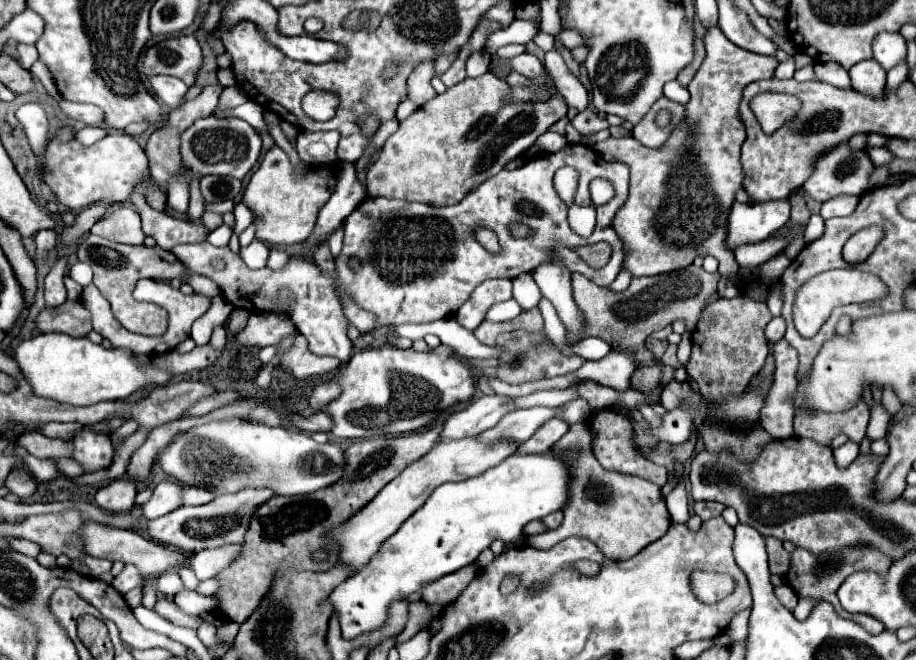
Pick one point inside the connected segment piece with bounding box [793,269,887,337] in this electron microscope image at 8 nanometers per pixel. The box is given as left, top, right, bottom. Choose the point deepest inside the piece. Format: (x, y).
(814, 301)

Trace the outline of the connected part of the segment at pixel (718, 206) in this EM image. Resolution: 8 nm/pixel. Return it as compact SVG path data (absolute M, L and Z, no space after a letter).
M719 27L705 31L705 49L707 57L701 63L699 71L687 85L691 93L691 101L687 103L687 119L681 123L669 137L669 141L661 149L645 149L637 139L623 137L623 139L607 139L603 143L595 143L595 151L601 153L605 161L621 161L627 163L631 169L631 187L629 199L625 201L623 209L617 211L613 219L613 227L617 235L625 241L629 249L625 259L625 269L633 273L633 277L647 277L647 275L661 275L677 269L685 269L693 263L697 255L707 257L713 255L719 261L719 273L723 277L735 277L739 265L725 247L727 237L727 217L729 209L735 201L735 191L743 183L741 175L741 145L745 141L745 125L739 117L739 103L743 97L743 89L759 79L771 79L779 61L775 57L757 55L733 45Z

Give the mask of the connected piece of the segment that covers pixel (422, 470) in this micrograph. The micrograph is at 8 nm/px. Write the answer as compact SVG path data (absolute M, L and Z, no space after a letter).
M481 435L465 437L463 441L439 441L427 455L411 463L397 479L385 485L385 489L381 489L381 493L373 501L369 501L369 505L365 505L359 513L355 513L349 521L345 521L345 525L333 531L333 539L341 547L339 563L351 565L353 569L361 569L369 561L369 557L377 553L381 541L389 539L401 527L401 523L429 499L429 493L433 493L437 485L477 477L483 471L491 469L493 465L499 465L503 459L517 453L519 447L521 443L507 439L481 441Z

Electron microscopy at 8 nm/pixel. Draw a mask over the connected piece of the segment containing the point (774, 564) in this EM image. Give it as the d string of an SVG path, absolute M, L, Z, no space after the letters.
M769 537L767 539L767 553L769 553L769 569L773 575L785 575L789 571L789 553L783 549L783 543Z

